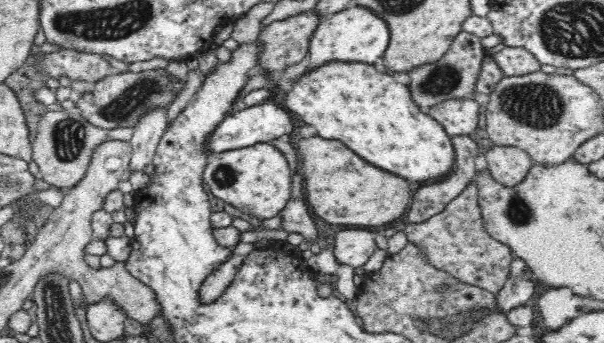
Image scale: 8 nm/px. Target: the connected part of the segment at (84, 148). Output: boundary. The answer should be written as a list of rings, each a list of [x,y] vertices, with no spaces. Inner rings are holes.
[[[74,107],[70,109],[62,109],[61,111],[49,110],[45,112],[37,123],[37,134],[35,140],[32,143],[31,155],[32,160],[37,163],[41,178],[45,183],[61,189],[68,189],[73,187],[87,171],[89,167],[89,161],[91,161],[91,153],[93,153],[93,147],[97,147],[99,143],[103,141],[109,141],[111,139],[130,141],[134,132],[133,127],[127,128],[115,128],[115,129],[101,129],[95,127],[95,125],[89,123],[83,116],[81,116],[81,110]]]

